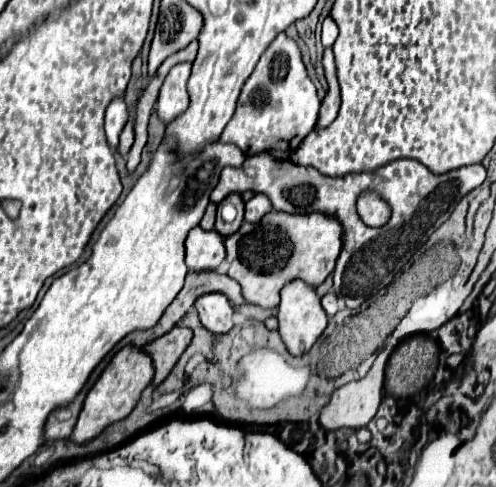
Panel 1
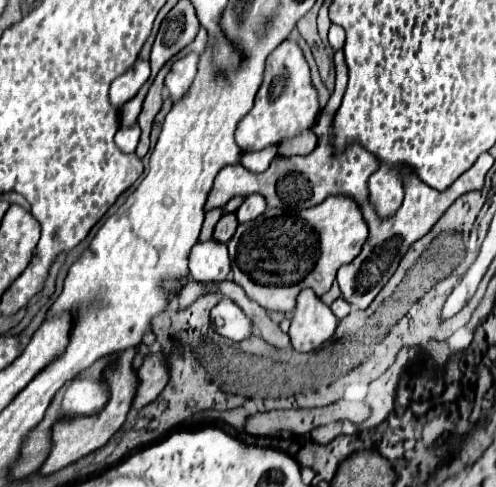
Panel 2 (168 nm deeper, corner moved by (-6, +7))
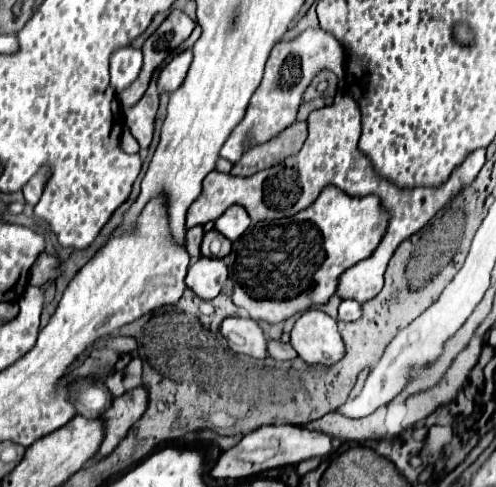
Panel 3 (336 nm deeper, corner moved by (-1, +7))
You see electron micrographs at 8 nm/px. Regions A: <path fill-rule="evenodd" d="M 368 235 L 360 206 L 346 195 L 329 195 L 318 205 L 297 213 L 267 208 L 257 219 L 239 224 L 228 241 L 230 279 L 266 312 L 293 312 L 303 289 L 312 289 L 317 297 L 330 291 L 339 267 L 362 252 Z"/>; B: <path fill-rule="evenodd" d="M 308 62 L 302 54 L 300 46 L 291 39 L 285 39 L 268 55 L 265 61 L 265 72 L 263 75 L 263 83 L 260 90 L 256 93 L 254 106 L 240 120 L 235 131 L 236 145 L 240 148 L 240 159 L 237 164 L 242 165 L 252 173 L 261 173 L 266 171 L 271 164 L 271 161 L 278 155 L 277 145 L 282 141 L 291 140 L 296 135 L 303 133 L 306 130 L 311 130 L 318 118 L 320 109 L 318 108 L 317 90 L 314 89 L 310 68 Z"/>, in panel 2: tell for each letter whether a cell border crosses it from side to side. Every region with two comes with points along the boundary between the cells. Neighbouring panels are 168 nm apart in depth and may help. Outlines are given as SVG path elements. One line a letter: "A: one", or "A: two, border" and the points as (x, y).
A: one
B: two, border (276, 146), (271, 144), (263, 149), (241, 152)

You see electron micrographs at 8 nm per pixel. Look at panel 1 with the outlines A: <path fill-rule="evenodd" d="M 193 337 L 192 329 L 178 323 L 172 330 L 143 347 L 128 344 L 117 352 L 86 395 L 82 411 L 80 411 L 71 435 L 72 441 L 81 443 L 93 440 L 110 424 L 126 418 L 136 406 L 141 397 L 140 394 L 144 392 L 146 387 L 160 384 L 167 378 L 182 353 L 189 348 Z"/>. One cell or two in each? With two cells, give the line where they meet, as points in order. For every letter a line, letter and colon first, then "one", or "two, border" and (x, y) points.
A: two, border (143, 347), (150, 357), (154, 368), (152, 384)

